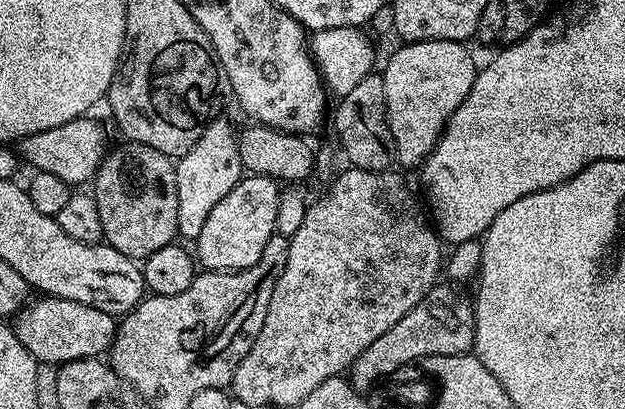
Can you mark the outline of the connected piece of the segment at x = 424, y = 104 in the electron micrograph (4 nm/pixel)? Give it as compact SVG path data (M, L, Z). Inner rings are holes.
M430 39L420 43L404 42L399 46L403 47L392 53L387 68L381 71L388 119L450 119L473 89L477 74L477 62L471 56L468 44Z

